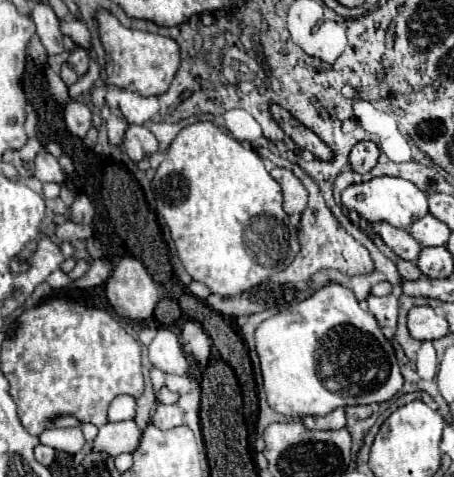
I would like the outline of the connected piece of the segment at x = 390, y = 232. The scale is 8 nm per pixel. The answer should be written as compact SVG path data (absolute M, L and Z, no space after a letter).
M381 223L379 225L379 235L381 235L383 243L387 247L391 247L393 253L399 255L401 259L405 259L405 261L415 261L417 259L417 255L421 251L421 245L405 229L393 227L389 223Z

